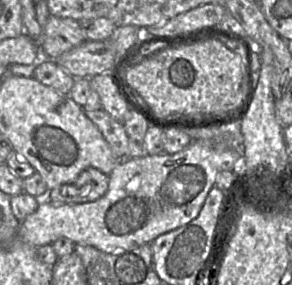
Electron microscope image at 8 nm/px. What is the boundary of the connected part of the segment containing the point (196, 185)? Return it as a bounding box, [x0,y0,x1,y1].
[17,141,240,252]

